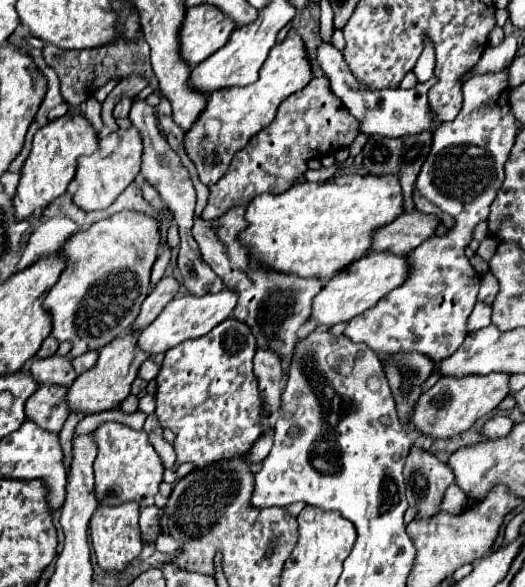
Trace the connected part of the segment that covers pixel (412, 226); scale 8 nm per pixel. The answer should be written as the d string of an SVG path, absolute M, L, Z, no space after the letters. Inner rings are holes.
M402 213L392 225L380 227L372 241L372 251L390 251L394 255L408 255L422 241L434 237L440 217L424 213Z

